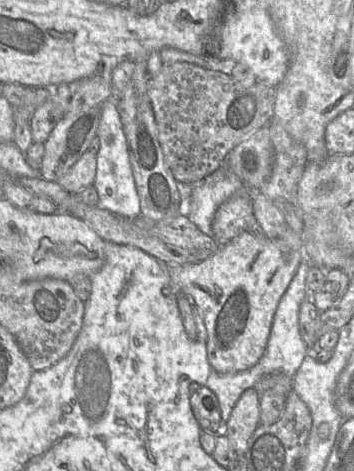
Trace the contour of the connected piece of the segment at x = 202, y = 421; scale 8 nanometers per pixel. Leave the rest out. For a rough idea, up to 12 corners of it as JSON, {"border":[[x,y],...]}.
{"border":[[206,386],[191,393],[200,429],[215,436],[223,422],[218,398]]}

